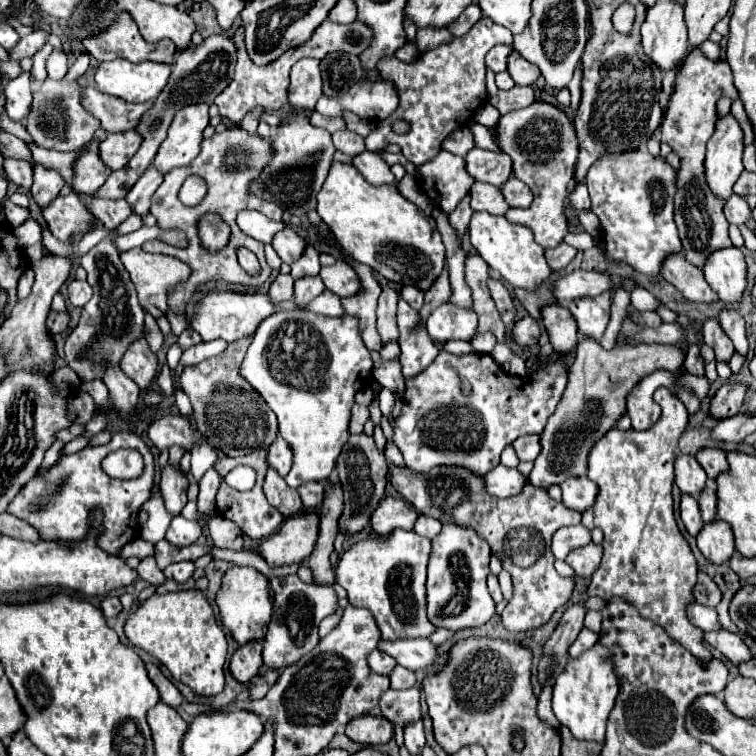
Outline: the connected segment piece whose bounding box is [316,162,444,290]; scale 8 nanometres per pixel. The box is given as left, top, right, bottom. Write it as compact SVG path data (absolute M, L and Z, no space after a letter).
M332 164L318 192L316 210L338 244L356 262L372 266L388 282L412 284L420 290L428 290L444 268L444 244L435 221L431 217L426 220L394 186L370 186L362 174L354 170L354 164Z

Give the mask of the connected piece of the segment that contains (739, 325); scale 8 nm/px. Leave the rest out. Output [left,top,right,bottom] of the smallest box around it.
[718,310,748,356]

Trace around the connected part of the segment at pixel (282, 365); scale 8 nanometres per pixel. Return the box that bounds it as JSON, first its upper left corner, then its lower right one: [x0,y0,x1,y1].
[240,310,372,488]

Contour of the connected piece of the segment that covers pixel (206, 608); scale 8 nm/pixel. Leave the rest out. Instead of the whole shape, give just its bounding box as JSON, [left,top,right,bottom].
[124,588,226,696]

